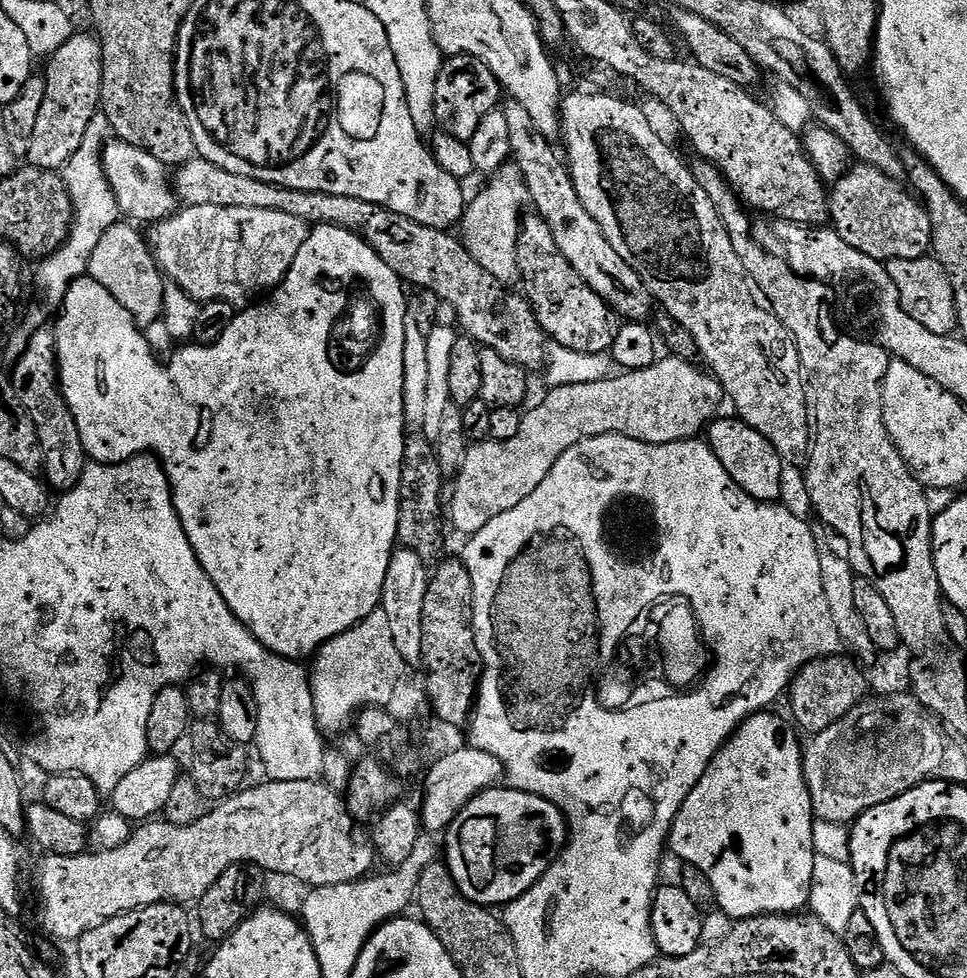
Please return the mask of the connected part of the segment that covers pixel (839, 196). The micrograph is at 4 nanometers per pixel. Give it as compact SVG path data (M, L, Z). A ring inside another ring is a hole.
M853 163L840 181L831 185L830 224L846 243L854 246L854 250L862 250L862 254L881 262L917 260L929 255L932 246L932 227L923 204L901 181L882 174L882 170L869 164Z

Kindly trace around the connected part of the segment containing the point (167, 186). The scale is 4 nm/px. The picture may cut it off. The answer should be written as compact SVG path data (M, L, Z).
M113 139L104 148L104 173L110 182L110 190L114 190L121 213L129 221L155 222L176 215L178 199L169 169L162 162L158 162L154 154L127 144L125 140Z

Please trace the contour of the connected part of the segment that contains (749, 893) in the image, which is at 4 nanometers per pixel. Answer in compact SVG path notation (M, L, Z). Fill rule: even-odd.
M765 710L755 712L754 715L749 716L747 720L740 724L736 733L724 743L722 750L718 750L718 754L714 754L706 774L702 774L698 786L694 786L694 790L690 790L686 802L682 802L682 810L678 810L678 814L672 823L672 833L668 836L667 847L670 849L671 855L673 852L678 858L677 861L694 865L698 870L702 870L702 874L706 874L706 878L710 878L710 886L714 886L716 891L716 902L719 911L732 917L733 921L742 920L749 916L799 913L801 910L808 908L808 899L812 889L814 858L817 853L814 838L812 837L814 817L812 803L810 802L810 790L806 786L806 778L804 777L802 740L800 744L799 738L796 737L797 729L791 723L788 725L782 717L775 716L774 713L775 711Z

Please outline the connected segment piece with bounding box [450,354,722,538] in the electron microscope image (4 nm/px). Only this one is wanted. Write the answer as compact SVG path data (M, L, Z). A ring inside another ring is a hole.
M668 354L657 359L656 363L637 372L624 372L613 375L611 378L582 382L570 386L549 387L548 393L541 398L540 404L533 406L529 412L522 415L522 426L515 438L510 442L498 442L491 438L476 442L469 447L465 461L462 462L460 471L454 477L456 489L450 492L450 524L460 532L465 532L465 537L471 536L486 522L494 522L498 514L506 514L506 510L514 510L518 502L526 502L542 482L554 470L554 462L583 440L606 434L618 434L626 438L634 438L638 442L647 444L683 444L686 440L697 439L712 423L722 401L722 389L716 377L707 370L695 368L692 360L683 360L675 354Z

